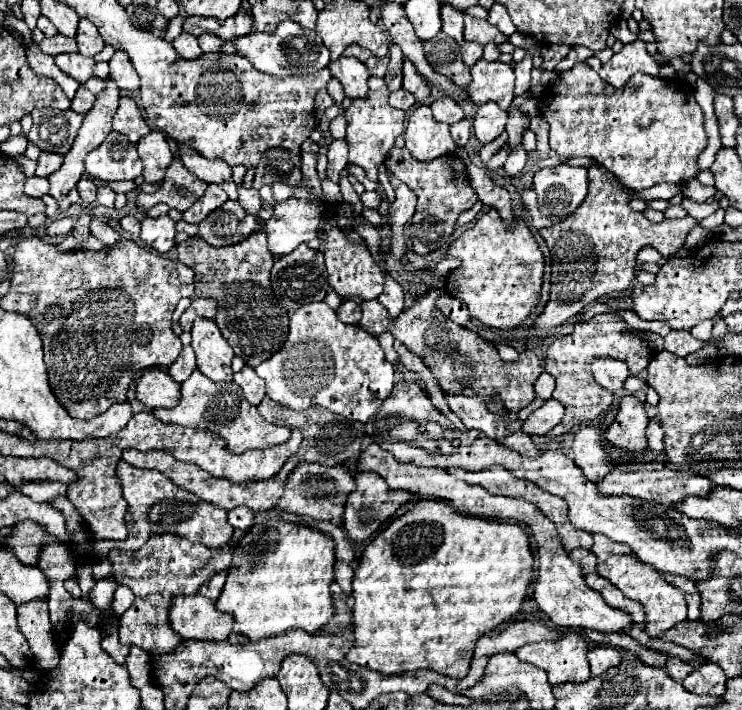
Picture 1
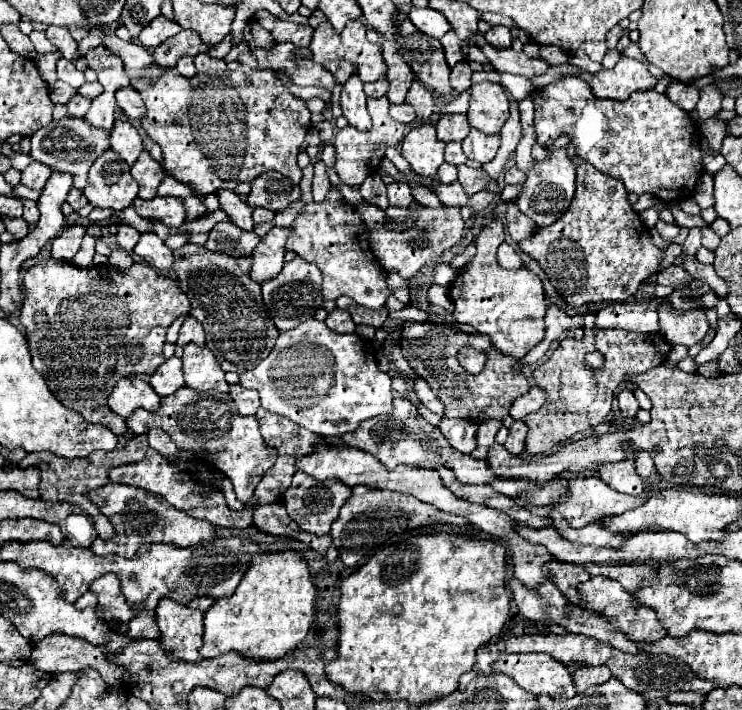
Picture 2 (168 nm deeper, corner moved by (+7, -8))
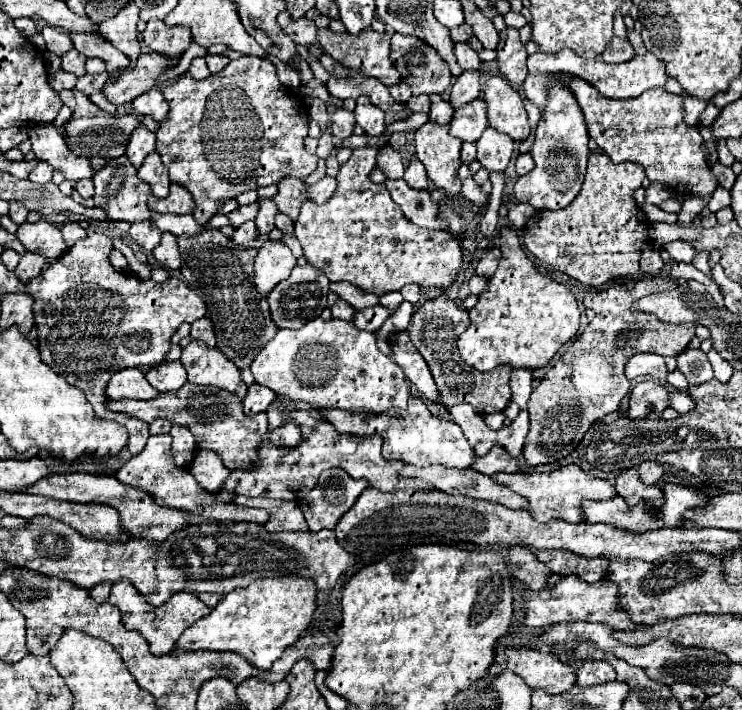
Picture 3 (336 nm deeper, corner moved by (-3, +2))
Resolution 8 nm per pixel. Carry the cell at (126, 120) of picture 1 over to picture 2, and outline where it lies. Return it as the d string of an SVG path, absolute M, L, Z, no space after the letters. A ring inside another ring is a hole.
M115 120L115 126L109 136L109 144L117 154L121 154L121 158L127 164L133 164L143 150L139 132L129 122L123 122L123 120Z

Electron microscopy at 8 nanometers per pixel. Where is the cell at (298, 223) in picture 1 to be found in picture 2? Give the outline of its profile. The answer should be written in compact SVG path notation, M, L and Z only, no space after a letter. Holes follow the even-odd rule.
M273 226L267 236L261 238L257 248L253 250L253 268L251 278L257 282L269 280L277 276L283 268L283 254L285 254L285 242L291 236L293 228L281 228Z

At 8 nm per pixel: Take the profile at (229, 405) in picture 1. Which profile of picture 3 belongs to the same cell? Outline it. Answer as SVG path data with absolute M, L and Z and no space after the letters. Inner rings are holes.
M189 382L175 392L163 392L145 402L127 400L127 398L121 400L107 398L107 408L111 412L125 412L147 424L151 424L157 418L167 418L173 424L185 426L195 436L197 446L219 454L225 468L229 470L251 470L251 466L255 464L255 446L259 446L259 438L263 438L263 434L267 432L265 412L245 418L243 404L233 394L227 394L225 390L211 390L207 386L195 386Z

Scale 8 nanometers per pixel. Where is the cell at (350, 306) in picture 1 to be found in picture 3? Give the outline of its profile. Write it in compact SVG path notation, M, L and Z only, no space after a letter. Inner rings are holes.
M337 300L333 304L329 304L329 310L331 310L331 316L333 318L339 318L339 320L351 320L355 310L351 304L347 304L345 300Z

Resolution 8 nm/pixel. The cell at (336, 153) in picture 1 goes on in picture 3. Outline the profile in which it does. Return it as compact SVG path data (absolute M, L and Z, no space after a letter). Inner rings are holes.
M325 176L323 180L319 180L317 184L313 184L313 186L307 188L307 200L315 202L315 204L323 204L323 202L327 202L327 200L333 196L335 186L337 186L335 178Z

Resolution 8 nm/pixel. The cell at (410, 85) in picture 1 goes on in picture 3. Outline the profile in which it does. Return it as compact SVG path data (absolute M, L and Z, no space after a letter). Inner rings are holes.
M439 94L431 96L431 112L429 112L429 120L435 124L449 124L453 118L453 106L449 102L445 102Z

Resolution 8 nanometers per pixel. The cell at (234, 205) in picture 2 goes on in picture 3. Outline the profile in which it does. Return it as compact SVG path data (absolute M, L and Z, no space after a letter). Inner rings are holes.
M259 200L259 214L255 218L255 224L261 234L269 234L275 228L275 216L277 216L277 206L271 200Z

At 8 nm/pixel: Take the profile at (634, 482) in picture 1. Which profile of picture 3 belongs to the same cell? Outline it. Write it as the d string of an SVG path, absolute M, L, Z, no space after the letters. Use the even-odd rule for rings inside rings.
M577 464L563 466L559 470L553 470L551 474L521 474L521 472L505 474L505 472L499 472L499 474L493 474L491 480L497 484L503 484L503 486L515 490L517 494L521 494L523 498L527 498L529 506L525 510L541 524L555 520L555 518L571 522L571 524L583 522L583 512L581 512L583 500L609 500L615 496L615 488L611 482L585 474Z

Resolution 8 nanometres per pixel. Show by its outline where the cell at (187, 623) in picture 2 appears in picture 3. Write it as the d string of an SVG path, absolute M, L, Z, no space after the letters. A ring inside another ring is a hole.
M115 582L113 590L111 590L111 596L109 596L109 602L119 608L123 626L127 630L139 632L149 642L149 650L155 656L175 650L175 642L181 636L181 632L187 630L191 624L195 624L199 618L203 618L211 612L209 606L205 606L195 594L187 594L187 592L173 594L173 598L169 602L165 602L161 608L155 608L155 606L147 604L145 598L129 582Z

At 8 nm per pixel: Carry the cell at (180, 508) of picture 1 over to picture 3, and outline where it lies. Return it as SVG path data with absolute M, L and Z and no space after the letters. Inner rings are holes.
M69 472L69 474L49 474L41 480L37 480L33 486L27 486L23 490L25 494L39 494L55 500L67 500L67 502L79 502L79 504L89 504L89 502L101 502L107 506L113 506L119 516L123 526L135 534L135 538L147 538L147 540L157 540L163 542L169 534L175 530L181 530L185 526L185 512L183 510L167 510L165 506L155 506L153 498L147 498L143 490L135 490L133 486L123 486L115 476L97 476L97 474L81 474L81 472Z

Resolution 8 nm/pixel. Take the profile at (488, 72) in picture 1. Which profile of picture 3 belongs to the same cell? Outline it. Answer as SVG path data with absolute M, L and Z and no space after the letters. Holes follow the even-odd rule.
M491 76L485 84L487 120L497 132L509 134L515 142L525 142L531 134L531 124L523 108L523 98L501 76Z

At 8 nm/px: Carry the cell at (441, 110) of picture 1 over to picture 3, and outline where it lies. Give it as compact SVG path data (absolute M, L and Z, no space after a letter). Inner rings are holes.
M477 98L475 102L461 106L455 110L451 120L451 136L463 140L463 142L477 142L481 134L487 128L487 104L485 100Z

